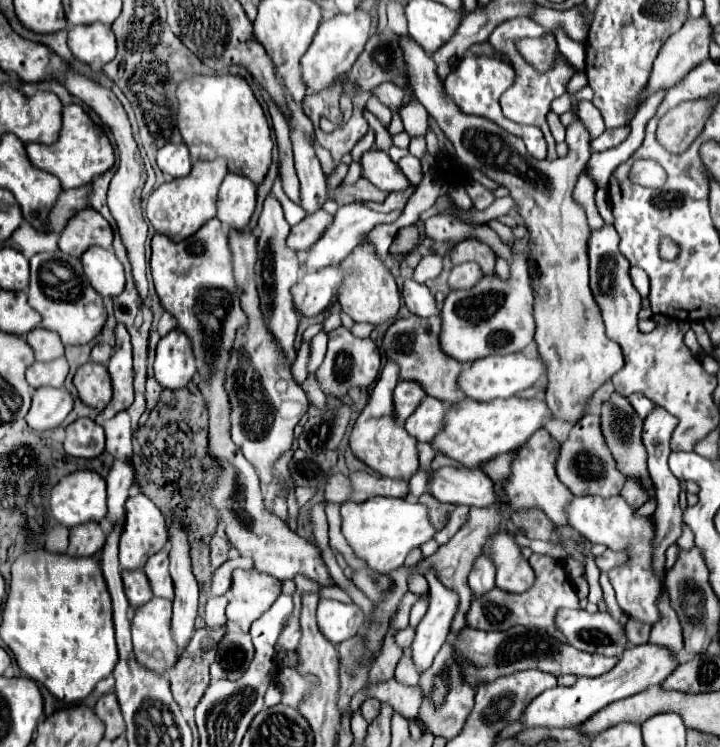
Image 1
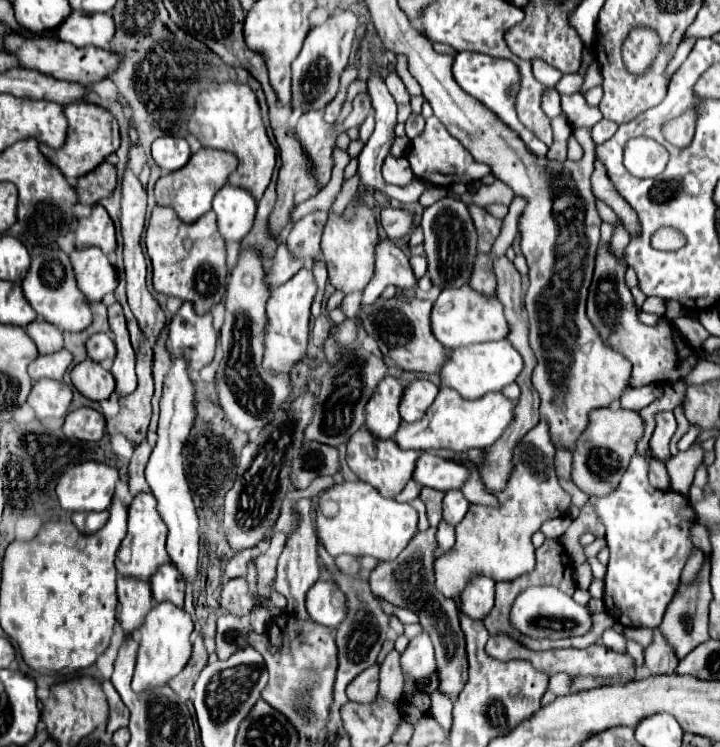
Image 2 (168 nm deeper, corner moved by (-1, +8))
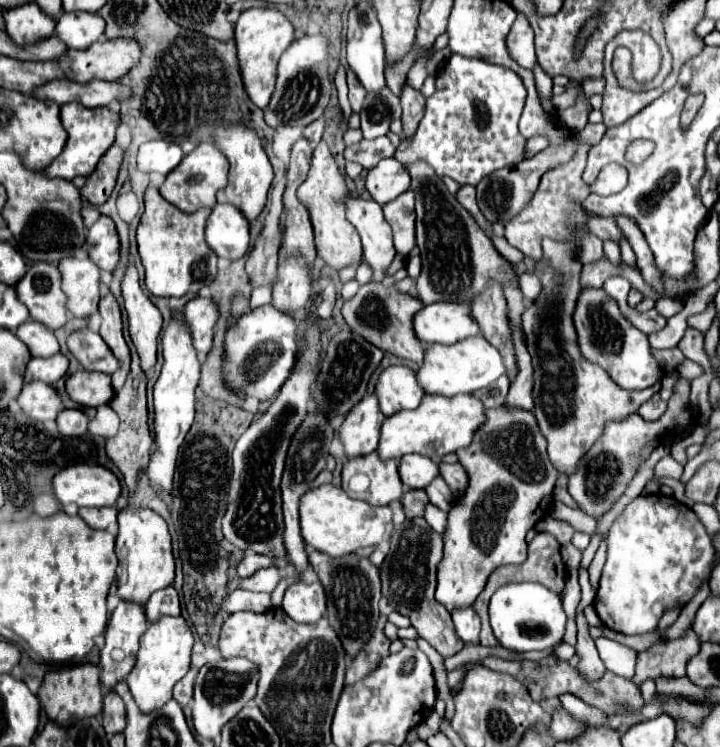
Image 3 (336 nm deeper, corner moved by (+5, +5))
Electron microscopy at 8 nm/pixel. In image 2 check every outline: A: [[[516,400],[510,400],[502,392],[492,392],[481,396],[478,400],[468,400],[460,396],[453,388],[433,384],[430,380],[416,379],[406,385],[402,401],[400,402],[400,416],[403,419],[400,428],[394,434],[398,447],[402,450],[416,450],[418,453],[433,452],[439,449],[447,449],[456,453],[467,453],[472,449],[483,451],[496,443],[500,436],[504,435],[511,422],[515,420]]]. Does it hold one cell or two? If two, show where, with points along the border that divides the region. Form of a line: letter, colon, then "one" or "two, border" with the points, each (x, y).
A: two, border (439, 387), (437, 396), (423, 417), (414, 422), (403, 423)

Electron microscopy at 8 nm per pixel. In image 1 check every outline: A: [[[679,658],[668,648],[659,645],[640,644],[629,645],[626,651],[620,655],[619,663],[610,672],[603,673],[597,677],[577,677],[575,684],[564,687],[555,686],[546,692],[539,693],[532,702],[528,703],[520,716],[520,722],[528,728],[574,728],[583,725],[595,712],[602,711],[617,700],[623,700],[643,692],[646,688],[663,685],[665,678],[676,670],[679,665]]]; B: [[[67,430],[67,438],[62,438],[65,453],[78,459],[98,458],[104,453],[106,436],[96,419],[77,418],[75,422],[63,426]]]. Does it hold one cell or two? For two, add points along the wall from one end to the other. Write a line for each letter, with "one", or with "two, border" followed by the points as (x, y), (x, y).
A: one
B: one

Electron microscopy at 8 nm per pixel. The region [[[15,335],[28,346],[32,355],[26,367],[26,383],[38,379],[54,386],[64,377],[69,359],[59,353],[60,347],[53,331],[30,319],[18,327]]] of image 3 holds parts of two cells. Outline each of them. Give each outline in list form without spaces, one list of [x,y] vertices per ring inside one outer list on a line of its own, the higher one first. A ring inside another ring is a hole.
[[[30,319],[22,323],[15,331],[15,335],[28,346],[28,350],[34,357],[52,357],[60,351],[53,331],[34,320]]]
[[[62,353],[46,358],[32,355],[26,367],[26,383],[38,379],[54,386],[68,371],[68,364],[69,359]]]

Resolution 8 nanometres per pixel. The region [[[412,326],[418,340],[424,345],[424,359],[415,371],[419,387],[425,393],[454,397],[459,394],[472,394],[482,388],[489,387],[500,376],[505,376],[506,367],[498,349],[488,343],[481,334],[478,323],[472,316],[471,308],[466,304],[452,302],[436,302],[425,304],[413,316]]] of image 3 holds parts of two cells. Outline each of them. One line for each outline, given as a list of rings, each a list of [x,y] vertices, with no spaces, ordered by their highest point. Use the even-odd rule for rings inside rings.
[[[452,302],[425,304],[413,317],[414,333],[423,345],[431,343],[448,345],[481,334],[471,308],[466,304]]]
[[[482,334],[460,339],[456,343],[424,345],[424,359],[415,371],[419,387],[425,393],[454,397],[459,394],[472,394],[489,387],[500,376],[505,376],[506,367],[498,349],[488,343]]]

